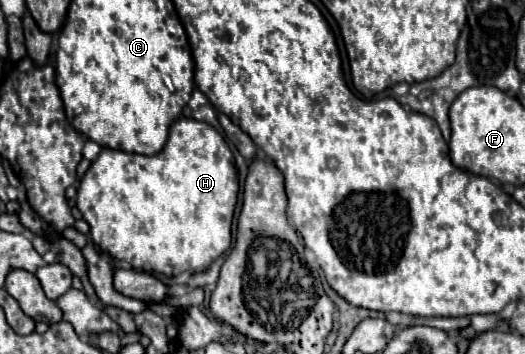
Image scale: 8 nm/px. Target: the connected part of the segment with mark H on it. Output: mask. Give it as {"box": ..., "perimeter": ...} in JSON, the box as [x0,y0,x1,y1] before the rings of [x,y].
{"box":[77,117,239,277],"perimeter":[[[181,117],[177,119],[171,129],[169,129],[169,139],[165,143],[165,147],[157,153],[157,155],[137,155],[137,153],[125,153],[125,151],[115,151],[115,149],[101,149],[99,157],[91,163],[91,167],[87,169],[87,173],[81,177],[81,185],[77,189],[77,209],[83,213],[83,219],[89,223],[91,227],[91,239],[103,249],[107,251],[111,257],[127,261],[131,267],[141,269],[141,271],[155,271],[155,273],[163,273],[167,277],[171,277],[177,271],[197,271],[197,269],[207,269],[211,265],[211,261],[215,261],[221,253],[225,253],[231,245],[231,219],[233,219],[233,211],[237,205],[237,193],[239,193],[239,183],[237,183],[237,171],[233,165],[233,153],[231,149],[225,145],[225,139],[207,123],[203,121],[195,121],[191,117]]]}

